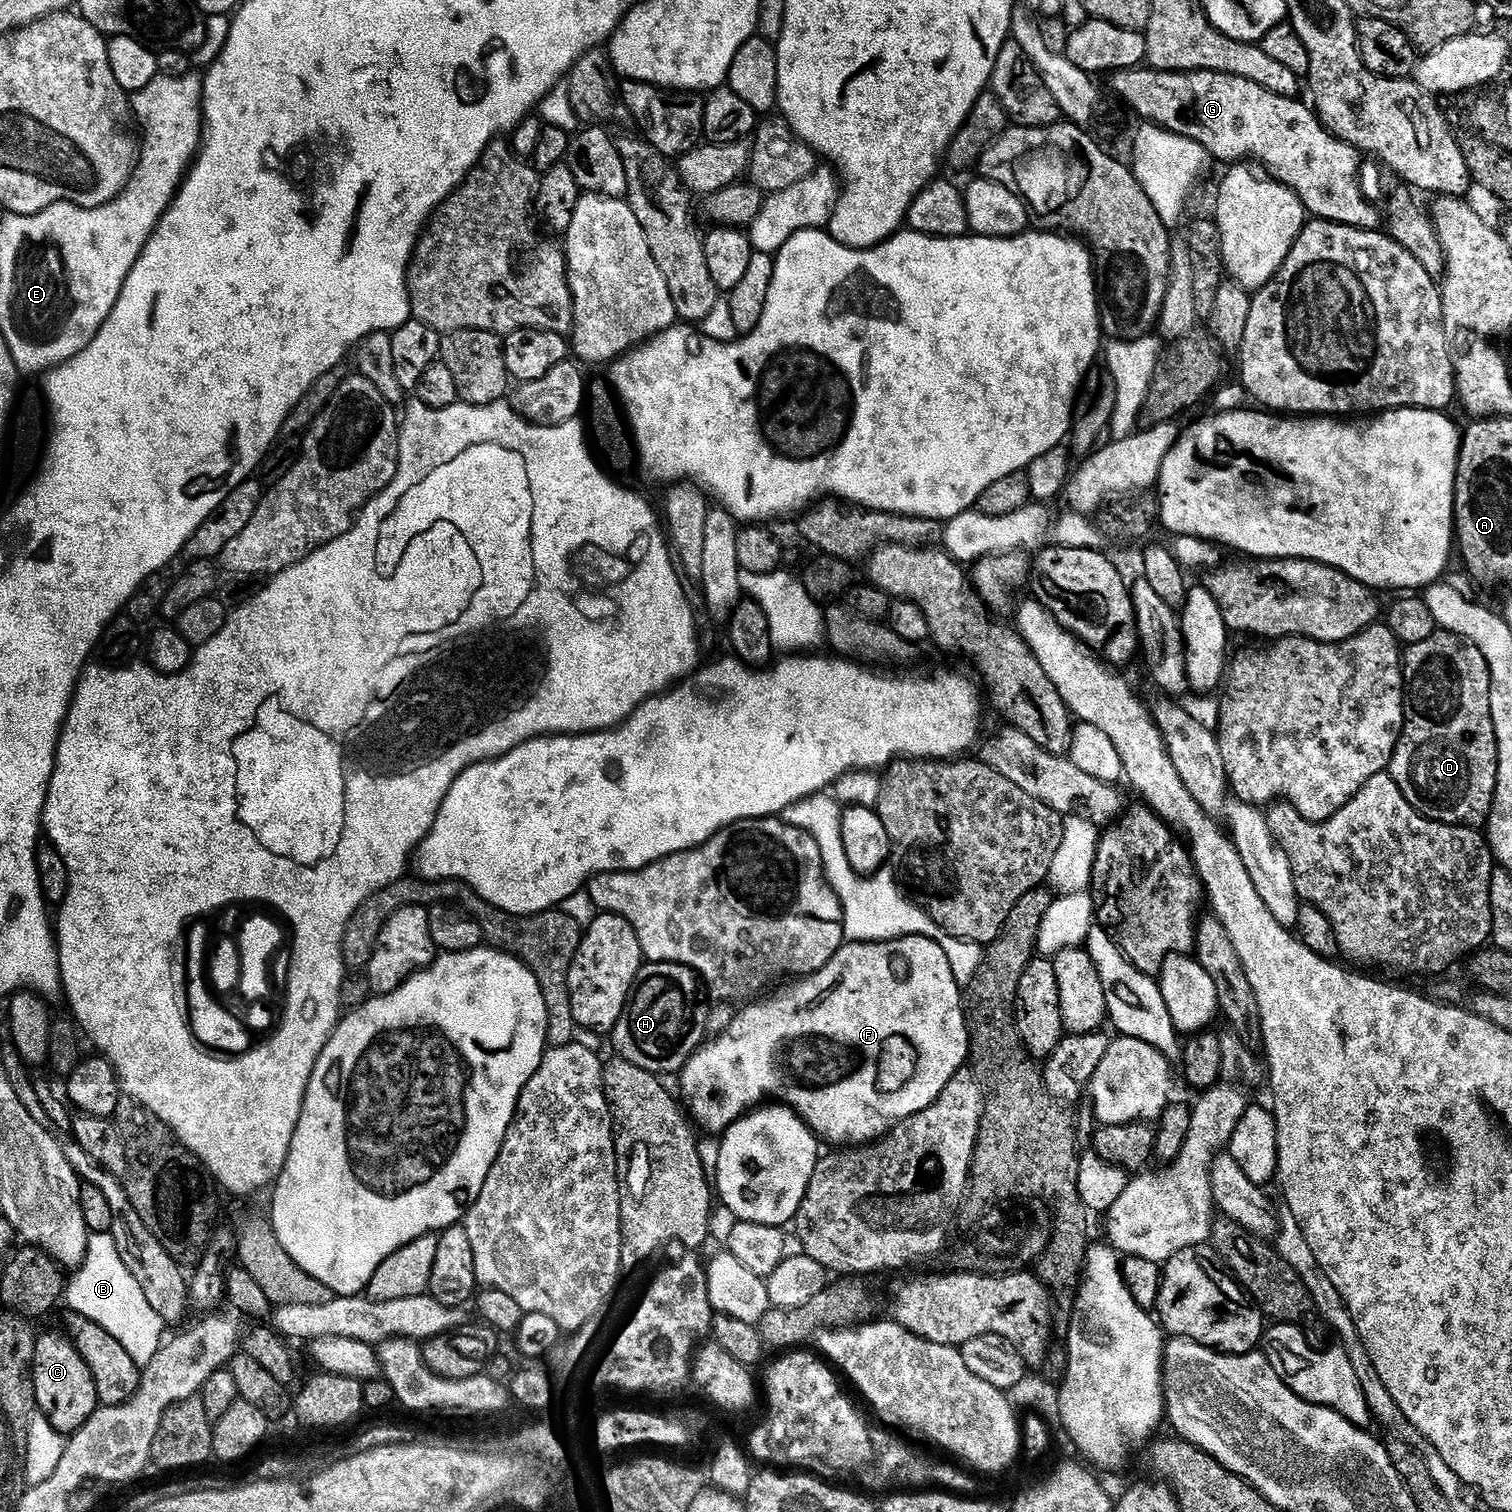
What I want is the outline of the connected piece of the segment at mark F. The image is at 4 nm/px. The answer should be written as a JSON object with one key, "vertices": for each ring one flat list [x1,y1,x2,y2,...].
{"vertices":[[899,936,897,940,877,940,875,942,845,942,843,946,818,970,809,976,801,976,785,983,777,996,757,999,736,1013,734,1022,730,1022,730,1030,711,1042,705,1043,686,1062,683,1072,679,1073,680,1088,688,1099,687,1111,697,1125,701,1124,708,1132,723,1134,728,1127,745,1115,749,1110,761,1105,766,1096,777,1096,781,1105,792,1109,801,1116,804,1123,816,1133,821,1141,836,1144,832,1146,863,1146,881,1136,887,1136,895,1124,906,1118,926,1110,942,1094,946,1082,954,1078,954,1074,965,1067,970,1056,968,1043,968,1026,966,1023,966,1004,962,999,962,985,954,978,950,958,946,958,946,950,925,936]]}

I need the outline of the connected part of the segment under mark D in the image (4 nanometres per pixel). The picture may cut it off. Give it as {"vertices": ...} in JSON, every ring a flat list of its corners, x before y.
{"vertices":[[1437,631,1436,635,1426,638,1426,642,1409,644,1402,652,1402,687,1404,689,1404,727,1400,729,1396,738,1396,749,1392,755,1390,774,1394,782,1398,782,1398,790,1414,806,1414,810,1428,820,1437,820,1443,824,1458,824,1462,828,1483,829,1488,822,1488,816,1492,813,1492,803,1496,797,1496,775,1498,774,1498,760,1496,755,1496,731,1492,722,1490,710,1490,690,1492,679,1490,678,1490,666,1486,658,1468,641,1452,635,1451,632]]}

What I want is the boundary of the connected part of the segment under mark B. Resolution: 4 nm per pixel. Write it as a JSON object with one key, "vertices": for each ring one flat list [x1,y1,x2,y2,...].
{"vertices":[[110,1232,89,1235,84,1260,73,1276,73,1279,69,1279,64,1293,65,1303,68,1302,72,1308,70,1310,75,1315,102,1326,124,1346,130,1358,134,1358,134,1362,141,1368,148,1365,164,1342,162,1336,166,1322,150,1307,134,1276,126,1270]]}

